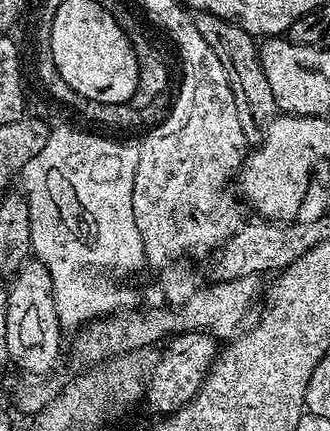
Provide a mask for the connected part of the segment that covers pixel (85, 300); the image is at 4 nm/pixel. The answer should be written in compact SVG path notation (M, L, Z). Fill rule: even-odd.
M54 129L47 144L43 144L43 152L32 158L19 175L20 181L25 181L23 193L31 212L31 250L51 274L58 318L62 327L70 332L122 308L136 307L136 292L129 286L117 287L108 276L112 270L129 274L146 265L143 240L139 236L139 228L135 228L135 212L131 208L135 168L139 164L137 146L116 142L113 136L97 134L88 134L85 130Z

